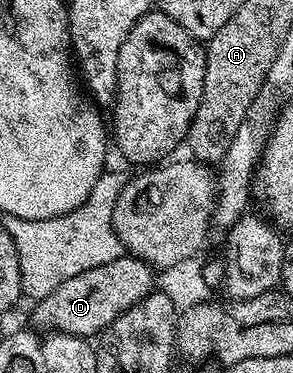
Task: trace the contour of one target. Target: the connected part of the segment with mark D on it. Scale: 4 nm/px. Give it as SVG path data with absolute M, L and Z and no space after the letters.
M122 253L115 261L107 261L107 265L95 265L95 269L87 269L83 273L75 273L75 277L67 277L63 285L59 285L50 295L36 300L33 311L34 328L49 333L62 331L68 335L97 337L105 328L115 321L131 305L143 301L155 290L155 271L142 259L128 253Z

